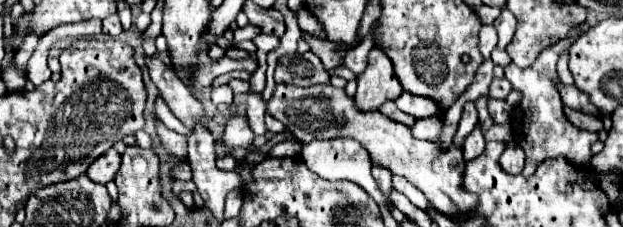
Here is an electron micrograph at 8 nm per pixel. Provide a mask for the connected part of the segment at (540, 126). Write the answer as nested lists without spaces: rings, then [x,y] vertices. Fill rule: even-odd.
[[[574,25],[564,39],[560,39],[558,43],[550,45],[548,49],[544,49],[540,53],[540,57],[530,67],[520,69],[520,67],[516,67],[512,63],[506,67],[506,79],[522,95],[518,107],[514,109],[514,121],[512,121],[514,139],[526,153],[526,165],[522,169],[522,177],[534,175],[538,163],[542,163],[548,157],[558,157],[558,155],[568,157],[574,165],[580,165],[580,167],[588,167],[590,165],[590,157],[592,157],[590,145],[598,139],[598,133],[582,131],[582,129],[576,129],[572,123],[568,123],[568,119],[564,117],[564,109],[562,109],[564,103],[562,103],[560,91],[558,91],[558,83],[562,83],[562,81],[560,81],[560,77],[556,73],[556,63],[558,63],[560,55],[564,51],[568,51],[570,45],[580,35],[582,35],[580,33],[580,25]]]

